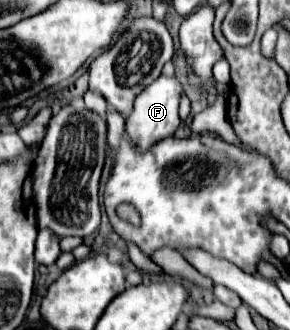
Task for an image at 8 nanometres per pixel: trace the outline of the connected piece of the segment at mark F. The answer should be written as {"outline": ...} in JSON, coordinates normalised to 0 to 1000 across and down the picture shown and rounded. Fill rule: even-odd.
{"outline":[[[552,227],[517,264],[503,264],[476,288],[476,306],[462,306],[462,330],[455,330],[448,355],[434,361],[434,391],[428,391],[434,409],[448,415],[448,427],[462,433],[469,464],[503,464],[503,452],[517,452],[517,439],[531,439],[531,427],[559,427],[559,421],[600,409],[600,397],[621,379],[621,355],[614,355],[621,276],[628,276],[628,258],[607,233]]]}

